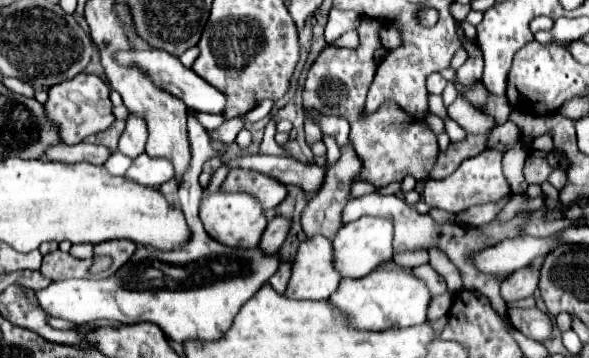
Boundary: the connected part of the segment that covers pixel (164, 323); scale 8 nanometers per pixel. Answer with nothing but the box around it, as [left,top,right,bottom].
[35,112,281,342]

